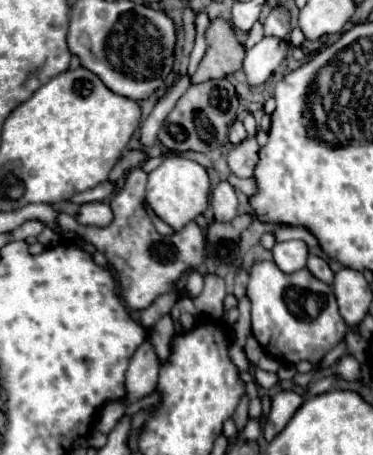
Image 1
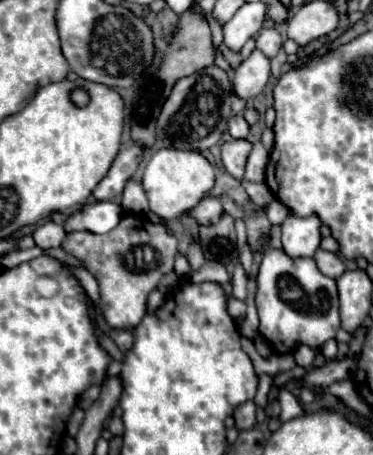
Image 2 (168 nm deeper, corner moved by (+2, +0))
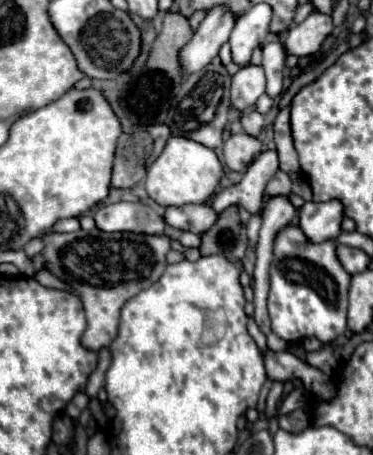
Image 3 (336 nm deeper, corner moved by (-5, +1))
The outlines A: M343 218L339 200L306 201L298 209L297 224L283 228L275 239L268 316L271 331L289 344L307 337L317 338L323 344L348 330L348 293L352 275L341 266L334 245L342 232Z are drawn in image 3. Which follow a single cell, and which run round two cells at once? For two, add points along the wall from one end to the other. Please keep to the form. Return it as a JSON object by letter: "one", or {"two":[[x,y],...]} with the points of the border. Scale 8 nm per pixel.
{"A":{"two":[[297,224],[300,231],[312,243],[333,241]]}}

